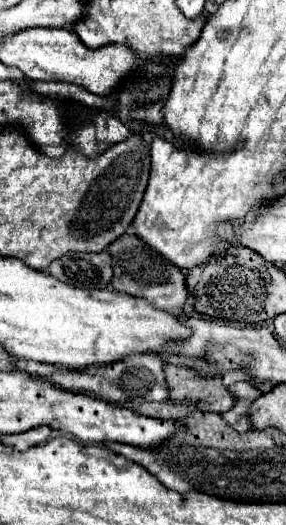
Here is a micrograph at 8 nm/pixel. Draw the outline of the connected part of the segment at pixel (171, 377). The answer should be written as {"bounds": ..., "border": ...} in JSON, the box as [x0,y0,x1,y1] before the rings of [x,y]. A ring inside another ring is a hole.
{"bounds":[163,364,233,412],"border":[[[167,364],[163,368],[165,382],[169,388],[169,398],[173,402],[189,402],[201,412],[225,412],[233,406],[233,398],[221,384],[221,378],[193,378],[193,372],[183,366]]]}

